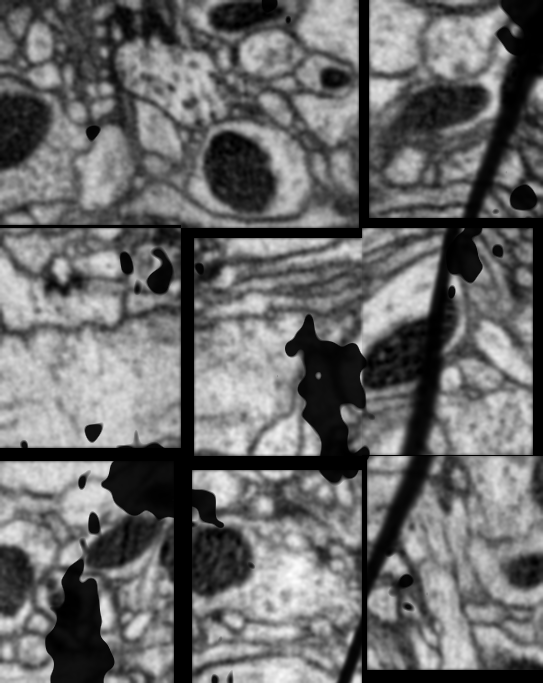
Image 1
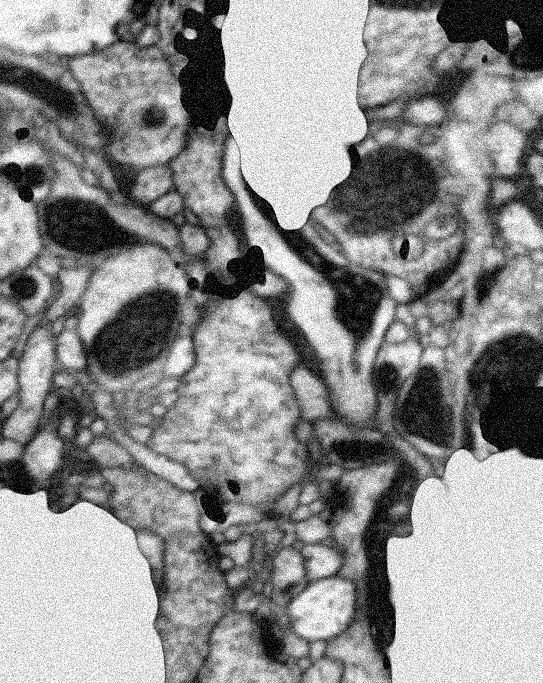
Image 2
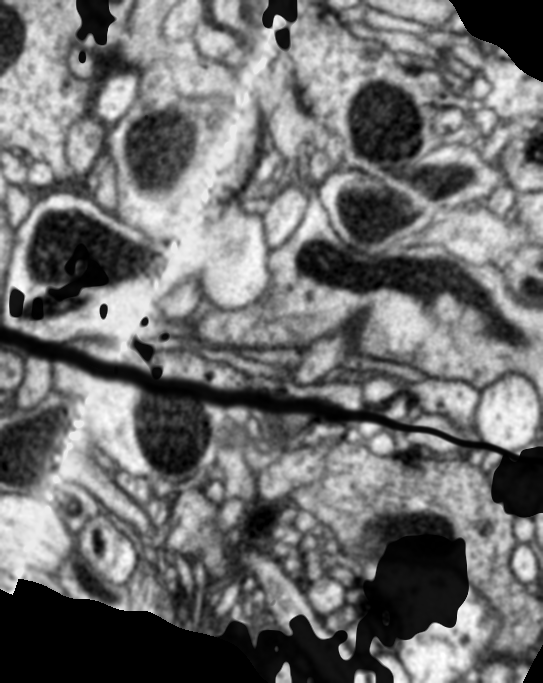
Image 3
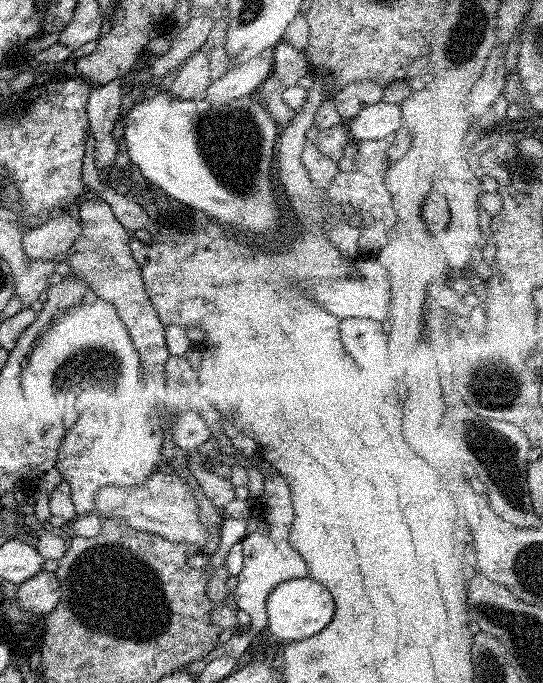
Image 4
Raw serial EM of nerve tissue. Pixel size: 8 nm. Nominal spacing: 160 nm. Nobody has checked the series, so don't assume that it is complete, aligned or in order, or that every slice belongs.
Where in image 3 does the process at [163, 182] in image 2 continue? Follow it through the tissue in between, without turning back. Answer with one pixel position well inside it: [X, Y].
[35, 386]

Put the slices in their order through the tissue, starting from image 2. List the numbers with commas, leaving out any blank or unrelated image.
2, 3, 1, 4

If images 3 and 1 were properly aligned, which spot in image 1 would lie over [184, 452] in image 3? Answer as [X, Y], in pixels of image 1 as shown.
[228, 158]

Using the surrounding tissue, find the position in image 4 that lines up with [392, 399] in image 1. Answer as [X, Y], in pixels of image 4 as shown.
[298, 199]

